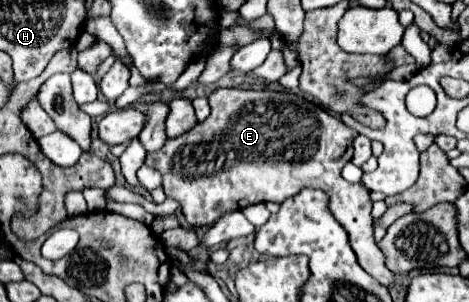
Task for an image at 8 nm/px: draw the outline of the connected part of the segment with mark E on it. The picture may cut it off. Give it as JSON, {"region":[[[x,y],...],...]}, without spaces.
{"region":[[[217,88],[209,94],[211,114],[207,120],[199,122],[191,132],[177,138],[167,138],[167,144],[159,152],[147,154],[145,164],[159,170],[163,176],[163,188],[167,198],[181,202],[185,210],[185,220],[191,226],[209,226],[219,220],[219,212],[227,208],[247,208],[259,202],[277,202],[295,196],[303,188],[321,188],[329,196],[329,212],[347,230],[353,252],[367,274],[371,274],[383,286],[393,282],[393,272],[385,268],[385,256],[377,248],[373,238],[373,216],[371,198],[367,188],[361,184],[345,182],[341,168],[353,156],[355,130],[345,126],[341,120],[317,108],[317,104],[303,100],[291,92],[269,92],[269,90],[239,90],[239,88]]]}

